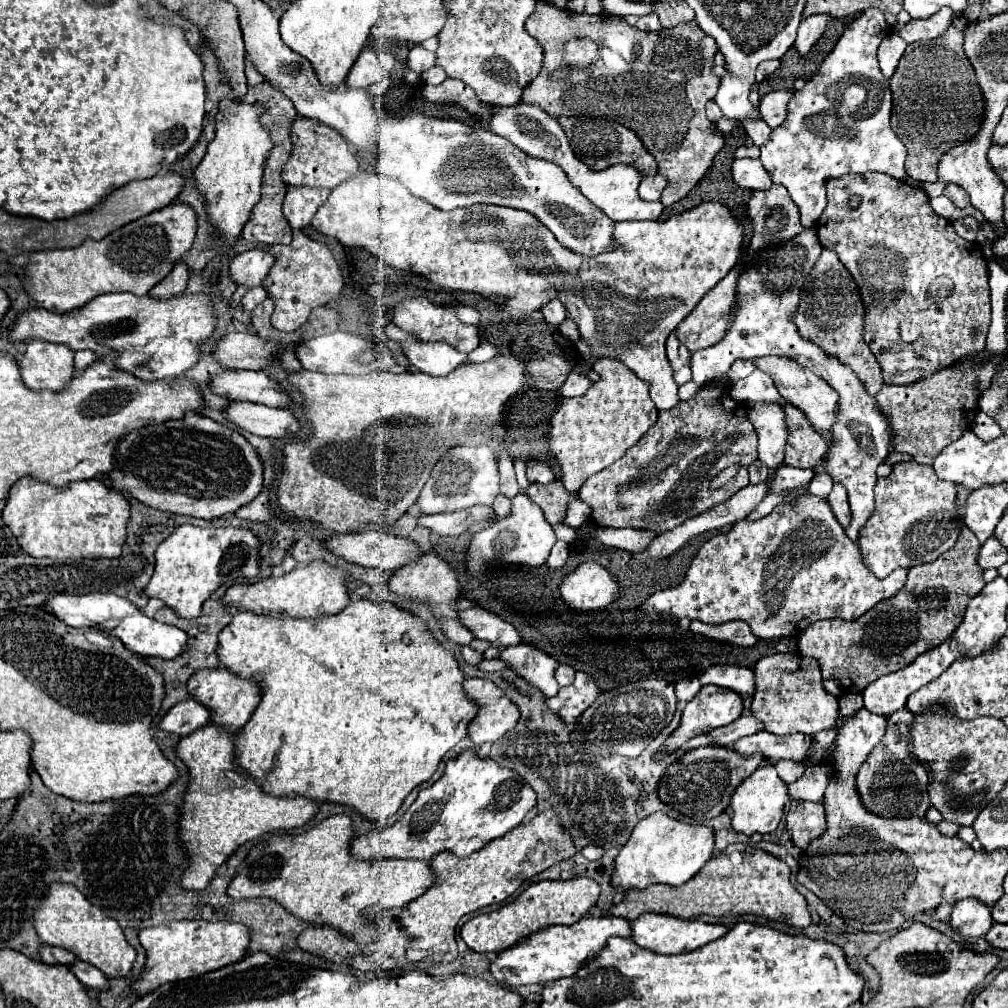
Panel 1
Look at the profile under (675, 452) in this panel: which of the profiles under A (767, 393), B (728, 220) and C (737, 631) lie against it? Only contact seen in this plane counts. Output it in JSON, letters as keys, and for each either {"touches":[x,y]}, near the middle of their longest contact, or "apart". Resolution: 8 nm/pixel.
{"A":{"touches":[733,397]},"B":{"touches":[669,409]},"C":"apart"}

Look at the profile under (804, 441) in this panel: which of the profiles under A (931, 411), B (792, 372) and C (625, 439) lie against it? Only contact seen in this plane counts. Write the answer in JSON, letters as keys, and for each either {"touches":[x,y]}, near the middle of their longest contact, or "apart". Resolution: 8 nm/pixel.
{"A":"apart","B":{"touches":[807,419]},"C":"apart"}

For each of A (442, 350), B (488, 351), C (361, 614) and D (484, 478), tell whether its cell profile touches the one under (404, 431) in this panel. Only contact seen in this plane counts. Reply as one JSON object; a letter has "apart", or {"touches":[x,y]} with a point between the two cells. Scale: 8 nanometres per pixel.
{"A":{"touches":[438,375]},"B":{"touches":[482,360]},"C":"apart","D":{"touches":[445,453]}}

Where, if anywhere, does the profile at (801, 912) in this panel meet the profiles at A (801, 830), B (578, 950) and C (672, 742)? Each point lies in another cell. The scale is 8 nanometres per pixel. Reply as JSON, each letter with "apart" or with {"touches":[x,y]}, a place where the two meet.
{"A":"apart","B":{"touches":[619,916]},"C":"apart"}

